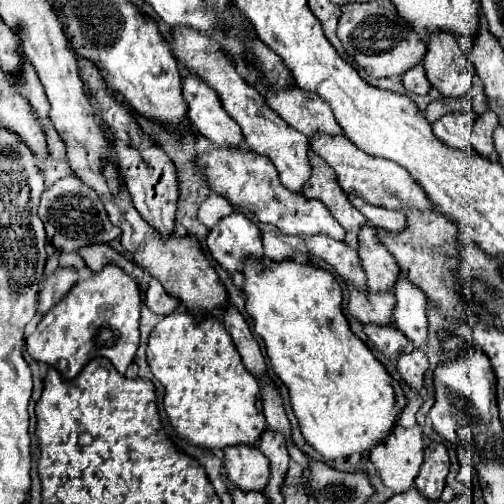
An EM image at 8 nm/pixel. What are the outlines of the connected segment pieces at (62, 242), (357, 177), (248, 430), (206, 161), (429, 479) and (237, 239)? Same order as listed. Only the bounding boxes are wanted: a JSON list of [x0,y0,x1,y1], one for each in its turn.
[[38,176,120,252],[310,136,436,212],[148,310,264,450],[198,148,346,242],[416,442,450,500],[208,212,262,272]]

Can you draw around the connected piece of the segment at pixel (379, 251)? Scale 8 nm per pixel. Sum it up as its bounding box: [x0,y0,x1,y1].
[358,224,400,292]

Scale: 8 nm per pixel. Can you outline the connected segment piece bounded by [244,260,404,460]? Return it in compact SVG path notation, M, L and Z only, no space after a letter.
M294 260L254 264L244 272L246 310L254 318L254 330L264 340L272 370L288 386L292 410L300 422L304 440L326 460L368 454L392 432L404 406L396 404L394 380L376 360L372 350L352 334L342 312L342 288L336 278L316 266L300 266Z

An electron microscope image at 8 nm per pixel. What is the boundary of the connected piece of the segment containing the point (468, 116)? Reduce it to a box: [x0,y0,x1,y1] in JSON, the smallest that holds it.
[432,110,476,150]

